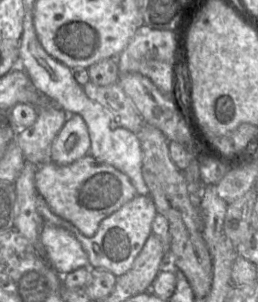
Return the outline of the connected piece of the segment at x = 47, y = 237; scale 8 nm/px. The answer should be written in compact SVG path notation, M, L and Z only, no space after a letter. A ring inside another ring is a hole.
M44 224L40 241L45 260L60 276L81 267L88 267L87 254L67 229Z

